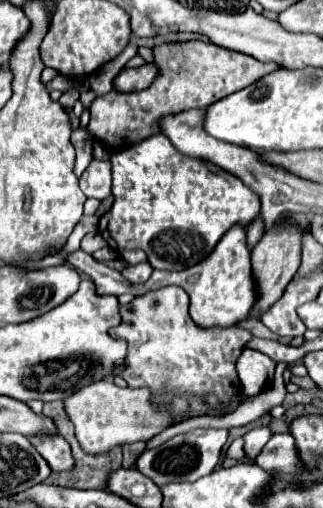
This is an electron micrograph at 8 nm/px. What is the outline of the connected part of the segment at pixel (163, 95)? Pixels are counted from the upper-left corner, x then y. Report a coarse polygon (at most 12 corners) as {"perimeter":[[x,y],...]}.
{"perimeter":[[200,40],[158,46],[148,90],[108,92],[88,132],[110,152],[278,70]]}

